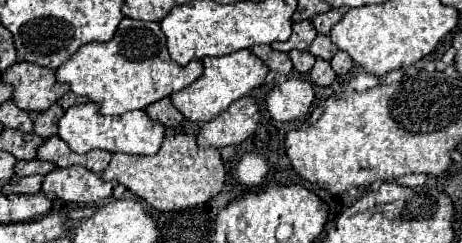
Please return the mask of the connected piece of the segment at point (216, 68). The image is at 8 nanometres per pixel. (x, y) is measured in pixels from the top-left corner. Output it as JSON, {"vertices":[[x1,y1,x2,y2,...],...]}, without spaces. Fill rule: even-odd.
{"vertices":[[238,50,238,52,226,54,226,56,202,58,202,64,204,64,204,74,196,82,192,82,190,86,186,86,180,92,170,94,172,104,192,122,212,120,222,110,226,110,230,102,234,102,234,100,246,96,250,90,258,88,268,74,266,64,260,58,256,58,254,54,250,54,250,50]]}

